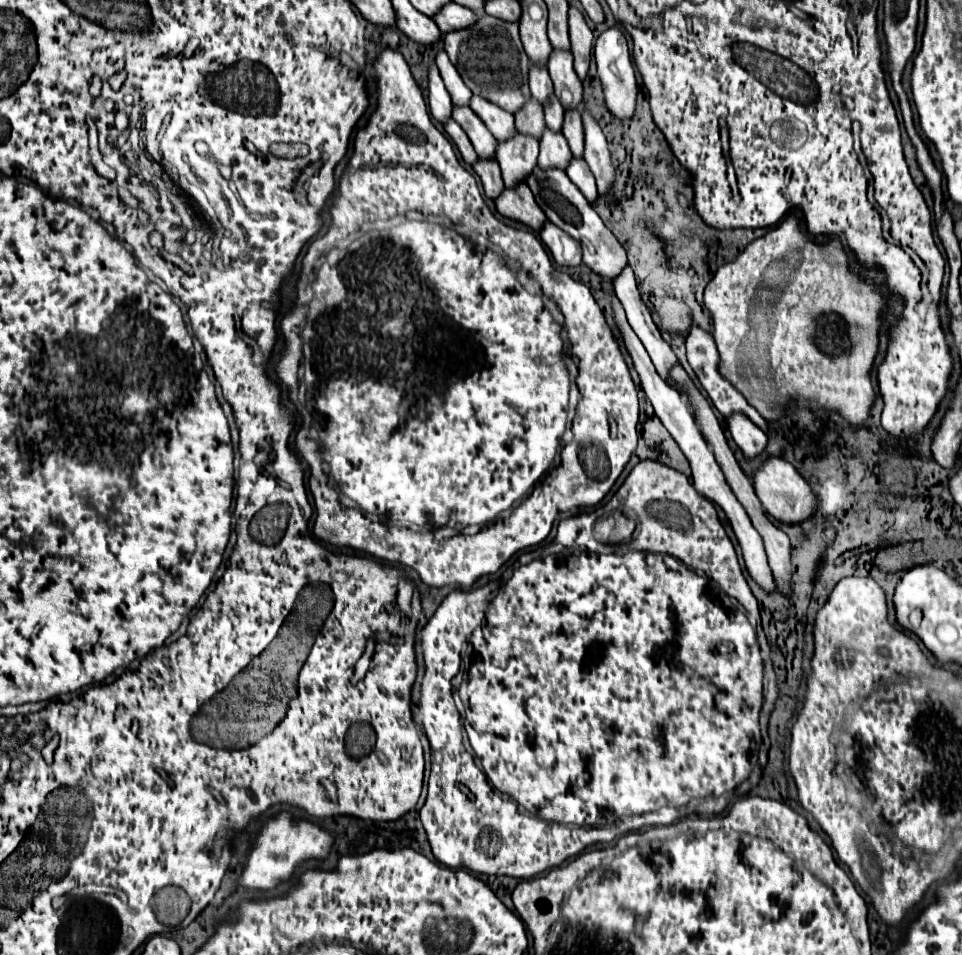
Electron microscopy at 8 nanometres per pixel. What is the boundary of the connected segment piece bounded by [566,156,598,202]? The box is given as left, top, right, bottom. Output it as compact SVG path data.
M572 156L570 162L568 162L568 166L566 166L566 174L584 192L584 196L586 196L588 202L596 200L596 196L598 196L596 182L594 182L594 176L592 176L588 164L584 164L584 158Z

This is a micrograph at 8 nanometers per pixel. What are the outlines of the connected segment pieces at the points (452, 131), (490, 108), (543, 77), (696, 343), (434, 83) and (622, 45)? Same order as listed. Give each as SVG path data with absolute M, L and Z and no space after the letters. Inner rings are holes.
M448 118L448 120L444 122L444 130L446 130L446 134L454 140L454 144L458 146L458 150L460 150L460 154L462 154L464 162L466 162L466 164L474 164L474 162L476 162L476 158L478 158L478 154L474 152L472 144L470 144L470 140L468 140L466 132L460 128L460 124L456 124L456 120Z
M472 96L470 108L482 118L482 122L488 126L488 130L494 134L494 138L504 140L506 134L514 130L514 116L510 112L504 112L500 106L492 104L490 100L484 100L482 96Z
M532 64L530 66L530 72L528 72L528 80L530 80L530 92L532 96L536 96L536 100L542 104L550 94L552 94L552 80L548 76L548 70L544 66L536 66Z
M692 328L692 330L688 332L688 336L686 336L686 352L688 352L686 356L688 356L688 362L690 362L690 366L692 366L694 374L696 374L696 378L700 380L702 388L708 392L708 396L710 396L712 404L718 408L718 412L724 414L724 416L730 416L732 412L744 412L744 414L748 414L748 418L754 420L756 426L760 426L760 428L766 432L766 420L764 420L764 418L746 402L746 398L718 372L718 368L720 368L720 356L718 356L714 338L712 338L708 332L704 332L702 328Z
M434 62L428 68L428 104L430 104L432 116L438 122L444 122L452 112L452 100L448 96L448 90L444 88L444 82Z
M612 26L612 28L604 30L596 38L594 58L596 58L598 74L600 74L600 80L602 80L602 86L604 86L604 96L606 96L608 110L618 118L630 118L634 114L638 86L636 86L636 78L634 78L634 66L632 66L632 60L630 60L630 54L628 54L626 36L622 34L622 30L618 26Z

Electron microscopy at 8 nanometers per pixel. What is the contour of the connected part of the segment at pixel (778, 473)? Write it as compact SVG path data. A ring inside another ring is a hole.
M770 456L762 462L762 466L754 472L752 476L752 484L756 490L756 496L760 498L764 510L768 514L772 514L778 522L786 522L786 524L798 524L806 518L812 516L812 512L816 510L816 502L818 498L814 496L814 492L810 490L808 482L796 472L796 468L786 462L784 458L778 456ZM788 498L794 498L794 504L788 502Z

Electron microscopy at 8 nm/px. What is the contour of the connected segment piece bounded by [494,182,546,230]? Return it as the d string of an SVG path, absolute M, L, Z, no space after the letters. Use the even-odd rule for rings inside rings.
M516 182L512 188L504 188L496 200L496 210L512 220L518 220L526 226L530 226L532 230L540 230L546 222L544 212L540 210L540 206L536 204L530 188L524 182Z

